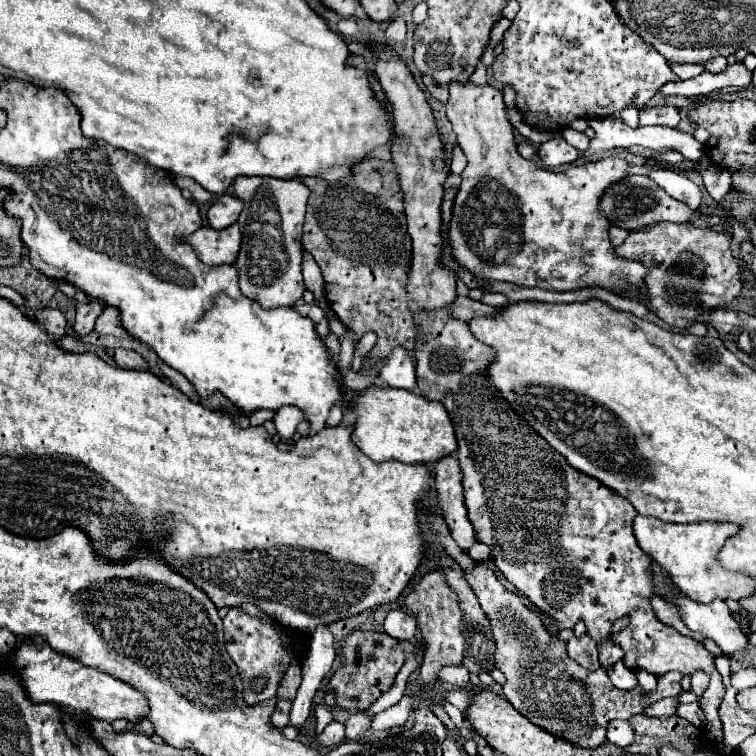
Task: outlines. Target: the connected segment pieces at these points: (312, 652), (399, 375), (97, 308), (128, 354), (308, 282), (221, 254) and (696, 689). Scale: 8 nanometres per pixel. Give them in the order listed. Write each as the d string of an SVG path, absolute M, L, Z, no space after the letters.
M319 625L319 629L311 635L309 639L309 649L307 649L307 659L303 663L303 683L297 691L297 697L291 705L289 713L289 725L295 729L303 729L305 721L311 715L311 705L315 699L315 693L319 691L321 683L329 673L333 671L335 665L335 641L329 631L329 627Z
M395 349L391 357L387 357L385 365L381 367L379 377L389 385L397 389L413 391L417 377L415 377L415 357L407 353L407 349Z
M91 299L89 303L79 303L77 305L77 317L75 317L75 325L73 325L73 335L75 337L83 337L89 335L93 331L95 319L99 317L99 313L103 311L103 303Z
M115 351L115 363L123 369L145 369L145 371L151 371L151 367L147 365L147 361L135 353L135 351Z
M303 251L303 279L305 279L305 287L313 291L315 299L325 301L325 283L321 277L321 269L307 251Z
M231 225L227 229L215 231L211 227L197 229L189 243L193 245L197 257L207 265L223 265L223 263L235 263L235 257L241 249L241 231L237 225Z
M695 673L691 677L691 693L695 693L697 697L703 695L703 691L707 689L707 685L709 685L709 675L707 673Z

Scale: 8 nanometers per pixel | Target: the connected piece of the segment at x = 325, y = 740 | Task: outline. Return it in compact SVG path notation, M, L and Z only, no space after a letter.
M331 721L323 729L323 733L317 737L317 741L323 747L335 747L335 745L339 745L339 743L345 741L345 727L341 723L337 723L337 721Z

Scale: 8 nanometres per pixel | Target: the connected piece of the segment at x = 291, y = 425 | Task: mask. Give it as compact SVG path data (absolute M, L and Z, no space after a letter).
M281 407L273 417L275 429L283 441L289 441L293 437L293 433L301 421L303 421L303 411L297 407Z

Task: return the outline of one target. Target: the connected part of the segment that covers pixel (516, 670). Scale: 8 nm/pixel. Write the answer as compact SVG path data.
M475 563L471 571L463 573L489 619L489 629L495 639L495 669L507 679L503 695L521 715L543 731L583 749L597 749L605 741L609 721L631 719L633 715L641 715L651 703L681 693L683 673L679 671L659 675L655 691L649 693L639 685L629 691L615 689L605 669L589 673L569 659L565 641L559 639L559 633L549 633L541 611L523 603L523 595L499 581L487 563Z

